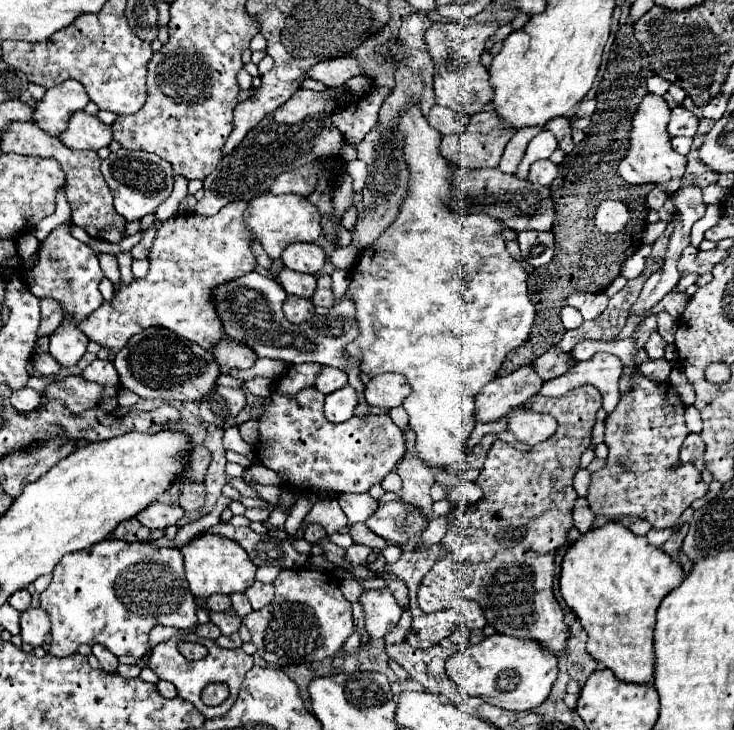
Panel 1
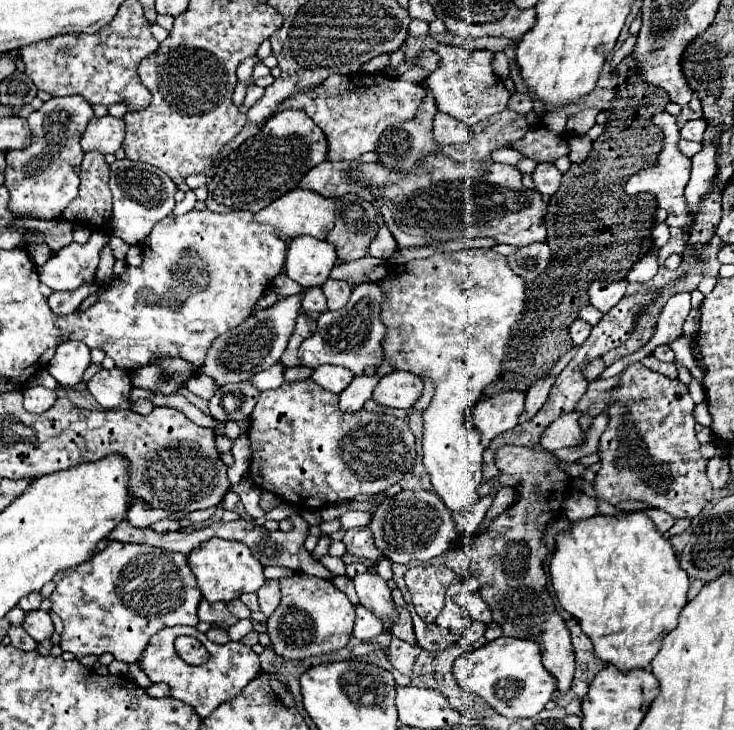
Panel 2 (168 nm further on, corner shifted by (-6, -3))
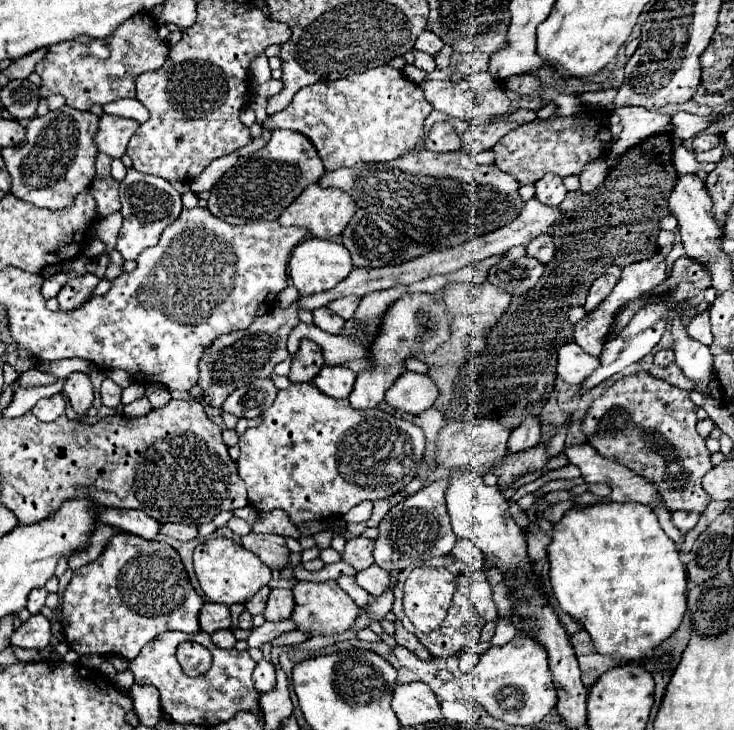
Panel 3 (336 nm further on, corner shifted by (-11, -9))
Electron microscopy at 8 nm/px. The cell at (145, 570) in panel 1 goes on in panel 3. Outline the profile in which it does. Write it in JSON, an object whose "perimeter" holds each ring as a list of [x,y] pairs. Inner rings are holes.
{"perimeter":[[[115,536],[103,554],[83,566],[77,568],[71,582],[67,584],[63,592],[63,634],[73,652],[79,656],[87,654],[117,654],[125,660],[133,660],[139,650],[151,642],[155,636],[167,632],[167,630],[179,630],[179,632],[199,632],[199,610],[203,606],[203,598],[193,590],[189,576],[185,572],[185,566],[177,554],[175,548],[171,548],[167,542],[157,540],[143,540],[139,536]]]}

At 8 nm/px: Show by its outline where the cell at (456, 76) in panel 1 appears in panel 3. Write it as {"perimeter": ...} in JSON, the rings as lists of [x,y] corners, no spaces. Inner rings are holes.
{"perimeter":[[[487,70],[471,74],[471,78],[463,78],[459,82],[453,80],[427,80],[425,84],[421,84],[425,98],[429,100],[429,104],[453,118],[465,120],[469,124],[489,124],[495,118],[501,118],[507,114],[511,100],[507,98],[505,90],[501,88],[501,84],[497,80],[491,80],[491,74]]]}

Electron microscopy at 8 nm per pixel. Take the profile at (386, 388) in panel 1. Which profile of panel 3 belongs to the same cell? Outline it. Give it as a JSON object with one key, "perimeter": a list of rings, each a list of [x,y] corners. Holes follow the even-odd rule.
{"perimeter":[[[403,372],[385,394],[385,402],[389,406],[407,414],[421,414],[433,406],[435,398],[437,386],[433,380],[427,374],[417,372]]]}

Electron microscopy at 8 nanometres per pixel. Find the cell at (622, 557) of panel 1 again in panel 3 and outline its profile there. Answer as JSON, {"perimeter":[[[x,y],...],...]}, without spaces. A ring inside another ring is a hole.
{"perimeter":[[[607,502],[607,504],[595,504],[595,506],[587,506],[587,508],[571,508],[553,528],[553,542],[547,548],[547,556],[549,556],[549,564],[551,564],[551,586],[555,592],[555,598],[561,606],[563,612],[567,612],[569,616],[573,616],[575,620],[579,620],[585,630],[589,632],[595,650],[603,656],[615,656],[619,660],[627,660],[627,662],[639,662],[643,660],[643,656],[647,652],[651,652],[651,648],[657,648],[659,644],[663,644],[663,640],[671,638],[671,634],[679,628],[685,612],[687,612],[687,576],[685,576],[685,566],[679,560],[679,552],[675,542],[661,530],[659,520],[653,512],[651,506],[645,504],[615,504],[615,502]]]}

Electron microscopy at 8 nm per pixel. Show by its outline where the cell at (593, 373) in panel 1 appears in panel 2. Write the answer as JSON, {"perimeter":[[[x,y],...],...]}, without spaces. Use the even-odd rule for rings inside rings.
{"perimeter":[[[594,358],[594,360],[590,360],[590,362],[582,368],[582,374],[584,374],[586,380],[598,378],[602,372],[604,372],[604,362],[602,362],[602,358]]]}

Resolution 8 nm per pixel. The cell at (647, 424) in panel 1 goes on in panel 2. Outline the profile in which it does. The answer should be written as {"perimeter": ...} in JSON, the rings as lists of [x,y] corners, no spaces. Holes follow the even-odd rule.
{"perimeter":[[[640,362],[628,364],[620,374],[618,386],[612,390],[608,400],[608,426],[600,436],[598,456],[600,456],[600,472],[596,474],[594,488],[610,504],[618,504],[622,500],[638,500],[660,508],[674,518],[694,518],[704,506],[712,500],[714,488],[706,476],[708,460],[700,454],[700,444],[696,440],[696,420],[694,420],[694,402],[688,394],[688,388],[680,380],[670,380]]]}

